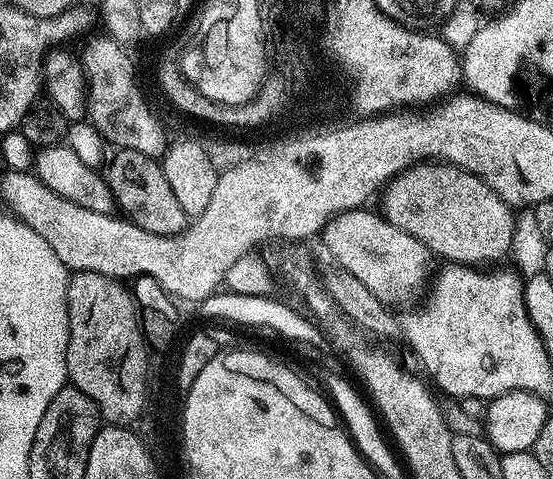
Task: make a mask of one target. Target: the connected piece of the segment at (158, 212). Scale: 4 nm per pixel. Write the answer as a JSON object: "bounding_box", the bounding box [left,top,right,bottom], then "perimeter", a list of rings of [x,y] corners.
{"bounding_box":[106,148,186,236],"perimeter":[[[121,148],[115,154],[117,156],[113,160],[111,157],[106,164],[108,189],[112,192],[115,207],[133,224],[142,226],[142,230],[163,236],[184,231],[186,217],[178,206],[178,198],[174,198],[174,190],[166,179],[163,163],[149,153],[129,148]]]}

